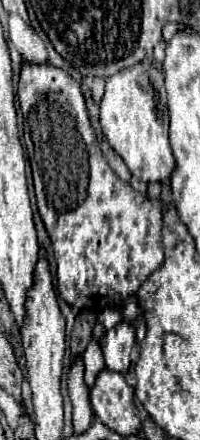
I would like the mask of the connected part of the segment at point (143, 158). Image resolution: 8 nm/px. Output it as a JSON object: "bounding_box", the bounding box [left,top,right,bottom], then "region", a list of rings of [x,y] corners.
{"bounding_box":[100,60,176,184],"region":[[[150,60],[124,68],[106,80],[106,92],[100,102],[100,124],[108,144],[122,156],[134,178],[146,184],[170,178],[176,160],[168,142],[164,76]]]}

